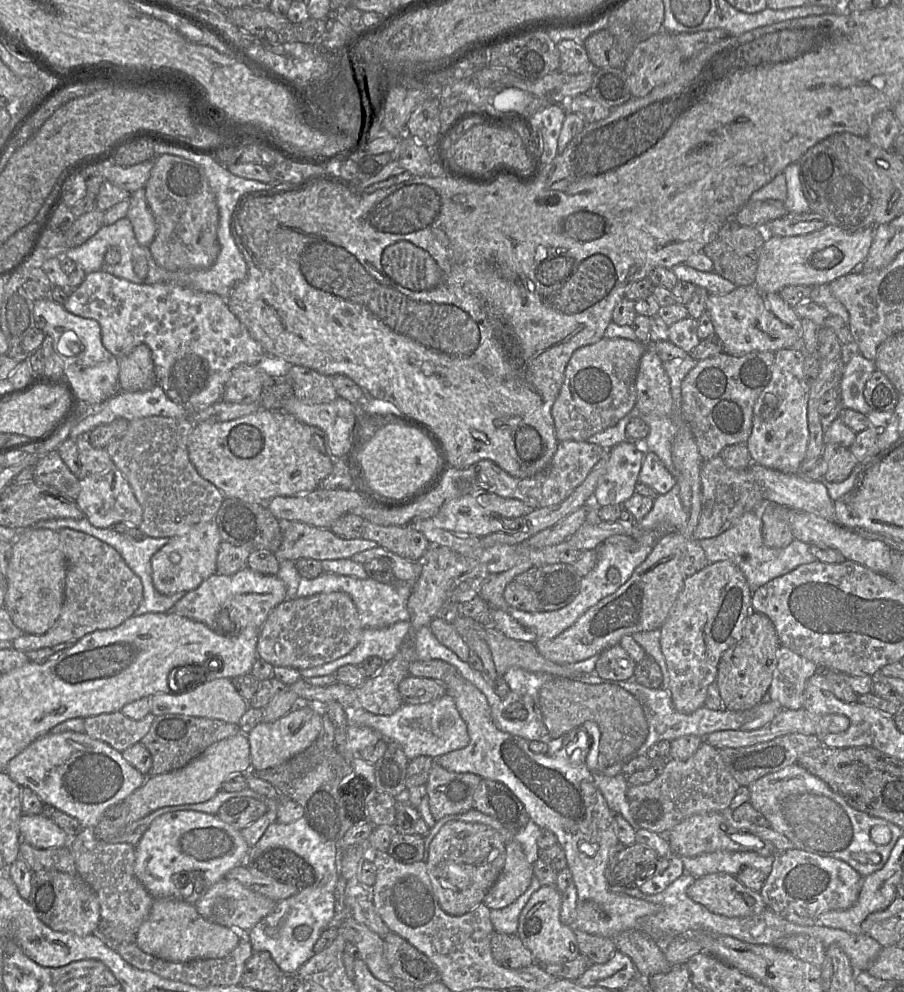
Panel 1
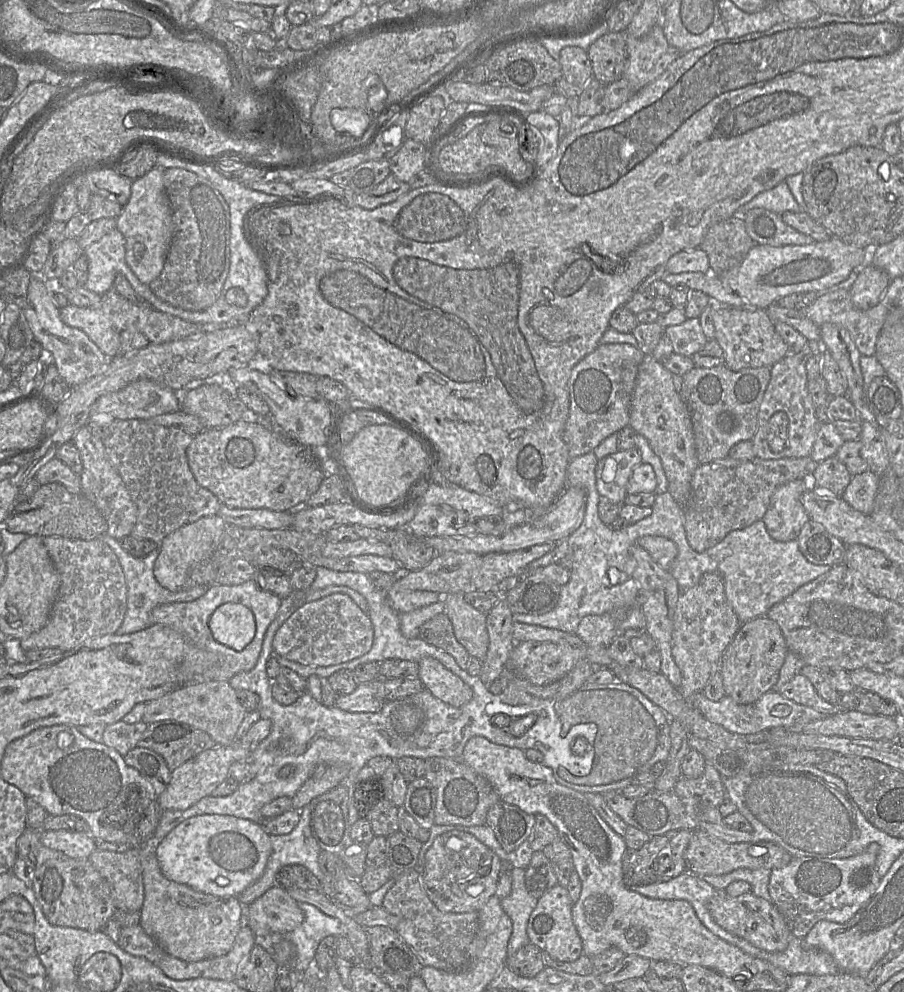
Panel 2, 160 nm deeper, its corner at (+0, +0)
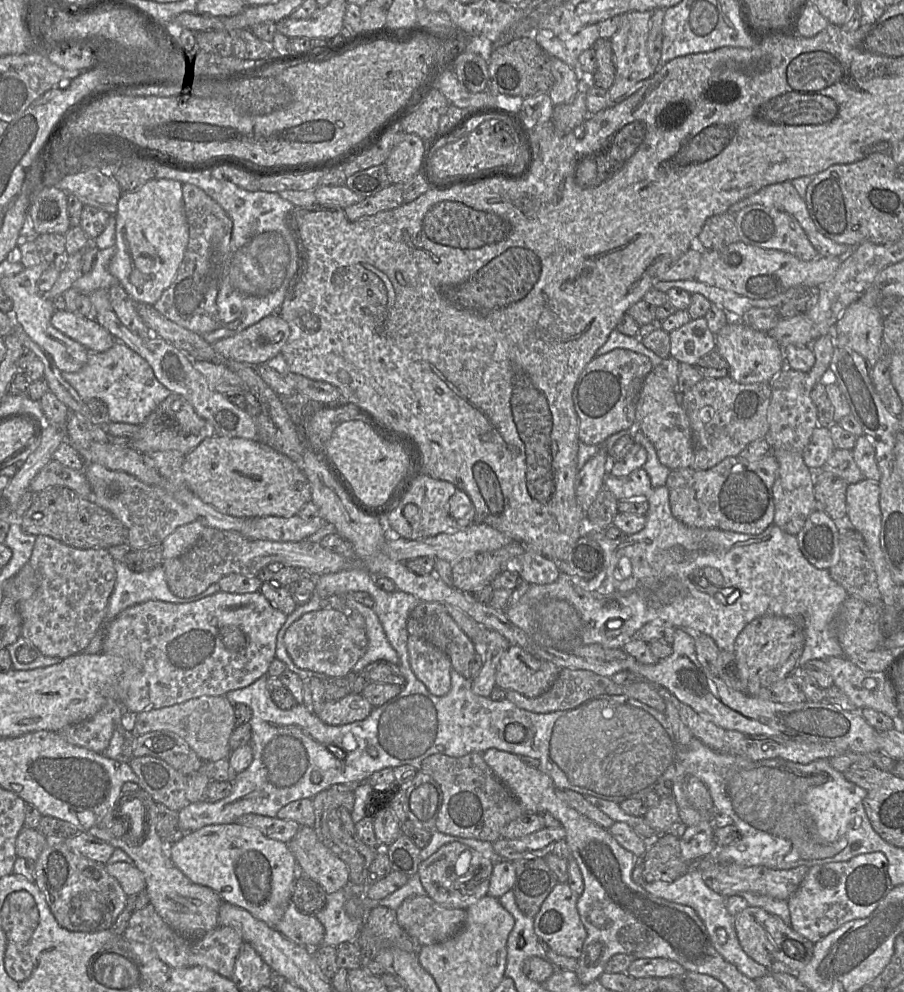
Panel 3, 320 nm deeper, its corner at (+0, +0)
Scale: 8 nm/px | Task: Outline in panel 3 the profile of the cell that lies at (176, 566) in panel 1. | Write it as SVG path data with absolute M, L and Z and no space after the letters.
M198 519L176 528L161 543L163 559L176 558L186 553L195 545L205 528L206 525Z

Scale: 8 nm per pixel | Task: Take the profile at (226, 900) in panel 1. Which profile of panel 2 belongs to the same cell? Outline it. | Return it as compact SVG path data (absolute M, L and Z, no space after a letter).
M273 886L246 907L246 921L257 943L269 934L289 933L302 924L304 913L298 902L280 886Z

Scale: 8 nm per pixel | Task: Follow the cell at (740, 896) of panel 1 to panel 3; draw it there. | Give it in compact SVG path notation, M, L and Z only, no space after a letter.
M748 906L734 916L737 938L745 953L770 972L794 974L803 969L813 956L814 943L797 933L779 916L759 907Z

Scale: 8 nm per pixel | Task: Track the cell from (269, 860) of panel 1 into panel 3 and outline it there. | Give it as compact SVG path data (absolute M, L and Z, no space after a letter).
M305 875L296 878L291 901L301 913L315 916L325 906L326 898L320 884Z

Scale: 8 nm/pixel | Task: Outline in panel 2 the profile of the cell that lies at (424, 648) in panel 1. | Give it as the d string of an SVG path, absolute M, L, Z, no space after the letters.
M316 567L316 577L309 589L321 590L328 586L349 587L361 594L366 599L369 606L369 619L371 620L374 629L374 638L371 649L368 653L362 655L361 657L358 657L348 662L327 667L317 667L299 664L297 662L290 661L273 651L271 657L274 657L278 661L280 666L293 670L304 679L309 678L311 675L317 675L328 679L330 675L339 670L354 671L357 666L369 662L381 663L382 661L388 659L401 659L418 663L421 659L425 657L432 657L441 662L447 669L449 669L455 675L458 676L459 674L460 676L463 676L464 670L460 668L456 660L450 654L433 645L424 642L419 637L408 639L402 634L400 629L400 614L397 613L391 607L387 598L387 592L381 591L376 588L371 583L368 574L360 572L338 572L324 567Z

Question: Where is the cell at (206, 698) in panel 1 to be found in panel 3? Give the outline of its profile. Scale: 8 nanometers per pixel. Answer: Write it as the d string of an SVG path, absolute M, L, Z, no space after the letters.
M202 696L169 707L150 709L138 713L134 736L153 731L170 731L184 739L203 762L227 759L231 754L229 739L237 726L234 705L226 696Z

